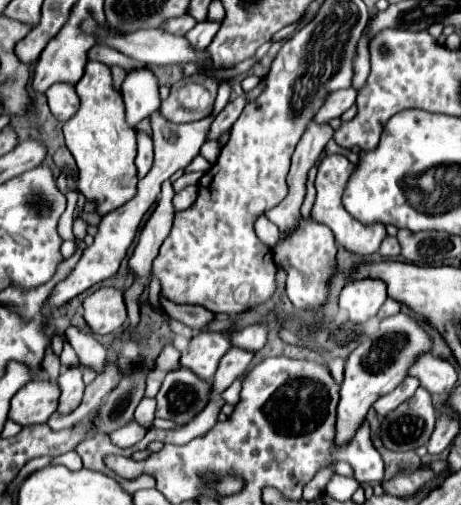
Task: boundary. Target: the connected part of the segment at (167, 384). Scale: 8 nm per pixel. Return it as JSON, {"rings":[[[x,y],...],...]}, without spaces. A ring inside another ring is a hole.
{"rings":[[[184,367],[170,371],[156,395],[156,417],[170,419],[178,427],[182,427],[190,423],[208,405],[210,391],[210,379],[202,379]]]}

